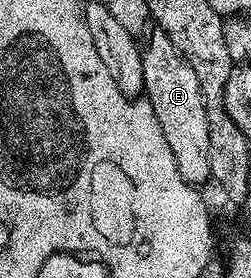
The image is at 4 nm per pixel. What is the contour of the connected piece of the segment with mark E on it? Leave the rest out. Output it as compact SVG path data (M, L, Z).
M155 29L146 36L146 39L147 47L145 43L142 48L146 106L150 114L157 117L161 133L165 133L165 141L169 141L169 149L173 149L173 161L177 161L177 169L181 172L184 184L203 185L203 182L211 179L211 170L209 117L205 117L201 81L197 81L197 73L193 73L193 69L177 49L177 45L169 41L166 33Z

